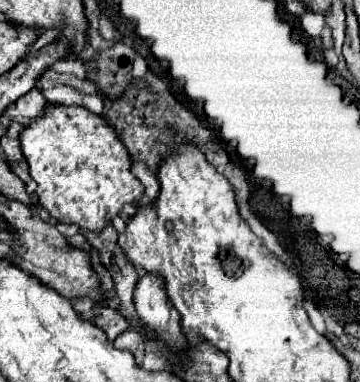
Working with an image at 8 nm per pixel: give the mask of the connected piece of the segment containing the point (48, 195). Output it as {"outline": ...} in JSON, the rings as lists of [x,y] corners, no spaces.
{"outline":[[[48,105],[46,115],[38,121],[32,121],[26,131],[20,135],[22,153],[30,165],[30,175],[38,183],[36,197],[42,207],[46,207],[50,219],[78,225],[80,231],[100,233],[106,223],[112,221],[114,215],[120,215],[124,203],[138,205],[144,187],[130,171],[130,155],[126,147],[120,143],[116,131],[106,123],[104,117],[90,113],[84,107],[66,107],[66,105]]]}

